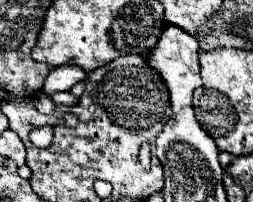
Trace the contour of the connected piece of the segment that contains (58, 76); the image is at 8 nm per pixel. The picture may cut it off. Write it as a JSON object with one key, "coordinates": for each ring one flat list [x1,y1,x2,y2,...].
{"coordinates":[[61,66,49,72,45,84,43,84,43,94,51,96,55,92,67,92,71,90,71,86,75,86,77,82,85,80,85,72,81,72,81,68,73,68,73,66]]}

